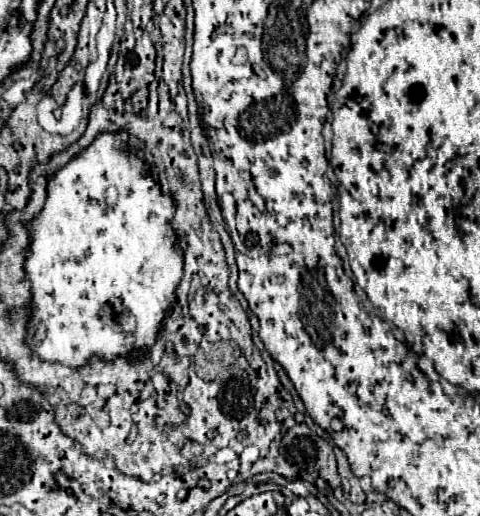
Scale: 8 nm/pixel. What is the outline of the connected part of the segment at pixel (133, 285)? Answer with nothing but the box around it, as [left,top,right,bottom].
[23,128,187,368]

